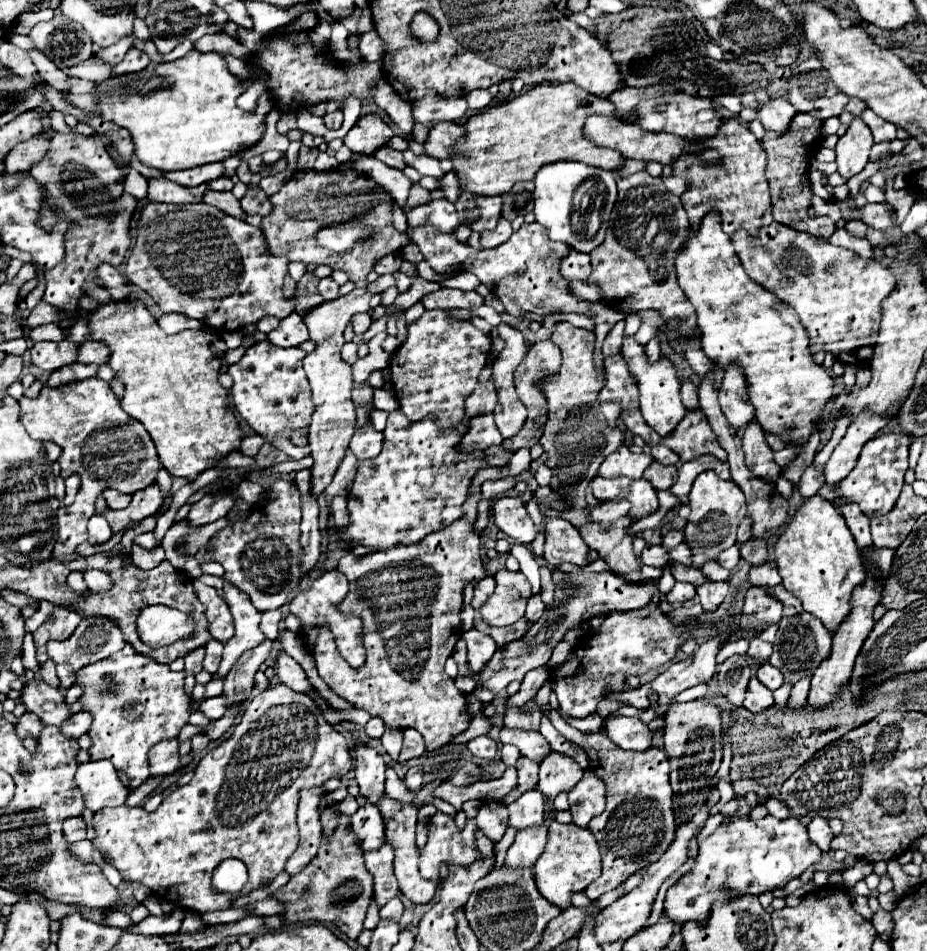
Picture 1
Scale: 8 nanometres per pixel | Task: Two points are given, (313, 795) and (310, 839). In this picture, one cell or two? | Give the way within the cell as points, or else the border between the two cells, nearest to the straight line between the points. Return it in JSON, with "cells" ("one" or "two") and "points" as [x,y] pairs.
{"cells":"one","points":[[301,826]]}

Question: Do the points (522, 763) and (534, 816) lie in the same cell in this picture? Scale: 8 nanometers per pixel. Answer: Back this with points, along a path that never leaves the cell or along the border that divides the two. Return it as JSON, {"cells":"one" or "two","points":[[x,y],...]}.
{"cells":"two","points":[[507,805],[509,805],[512,801],[515,801],[519,796],[521,796],[521,794],[524,794],[527,790],[532,790],[533,788],[537,787]]}

